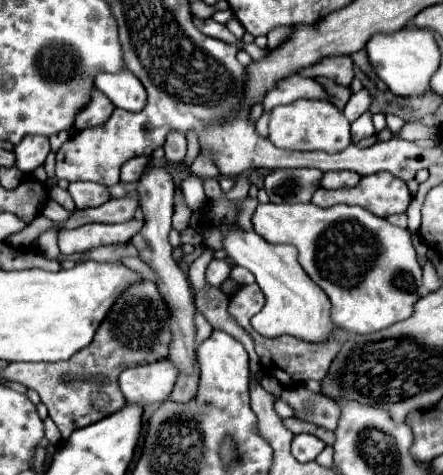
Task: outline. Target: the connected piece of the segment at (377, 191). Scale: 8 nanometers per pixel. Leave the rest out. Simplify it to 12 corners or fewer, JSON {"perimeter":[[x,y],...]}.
{"perimeter":[[388,172],[364,176],[354,188],[318,188],[320,208],[358,204],[386,218],[406,212],[406,182]]}

